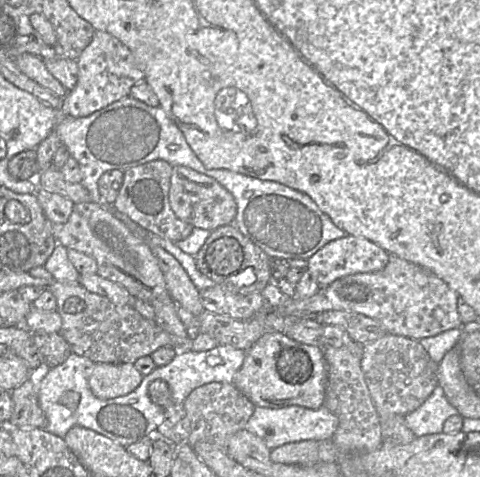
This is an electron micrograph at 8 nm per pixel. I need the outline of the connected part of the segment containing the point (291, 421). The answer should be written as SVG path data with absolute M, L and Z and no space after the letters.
M298 405L280 408L256 406L245 425L245 430L263 439L271 450L286 443L302 440L332 439L338 424L338 417L324 405L318 409L309 409Z

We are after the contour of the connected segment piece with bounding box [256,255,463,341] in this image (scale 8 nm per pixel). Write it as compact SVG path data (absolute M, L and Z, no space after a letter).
M390 255L384 269L374 273L356 273L335 280L329 286L319 289L309 298L298 300L289 297L282 305L271 309L261 310L256 315L318 315L323 311L345 310L360 313L379 321L387 334L401 335L411 339L436 336L444 331L463 326L458 312L459 295L447 283L428 269L406 261L396 255Z

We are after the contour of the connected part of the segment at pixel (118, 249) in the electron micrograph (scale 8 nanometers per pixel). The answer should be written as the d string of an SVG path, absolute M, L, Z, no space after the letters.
M92 201L75 203L69 219L65 223L53 223L52 231L58 244L65 246L68 250L73 249L93 257L97 262L97 274L122 285L133 298L153 302L164 293L169 294L163 273L149 244L133 233L103 205Z

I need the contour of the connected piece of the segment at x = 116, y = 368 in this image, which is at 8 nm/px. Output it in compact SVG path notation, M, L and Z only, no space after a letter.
M95 363L89 387L97 398L108 400L127 395L142 382L143 375L133 363Z

